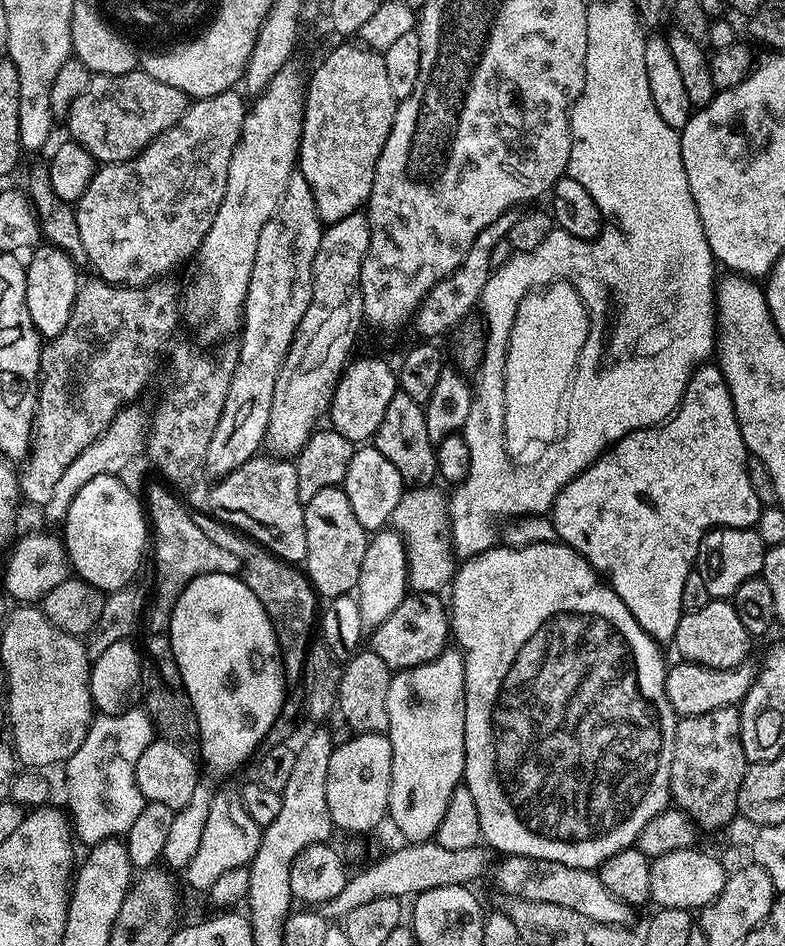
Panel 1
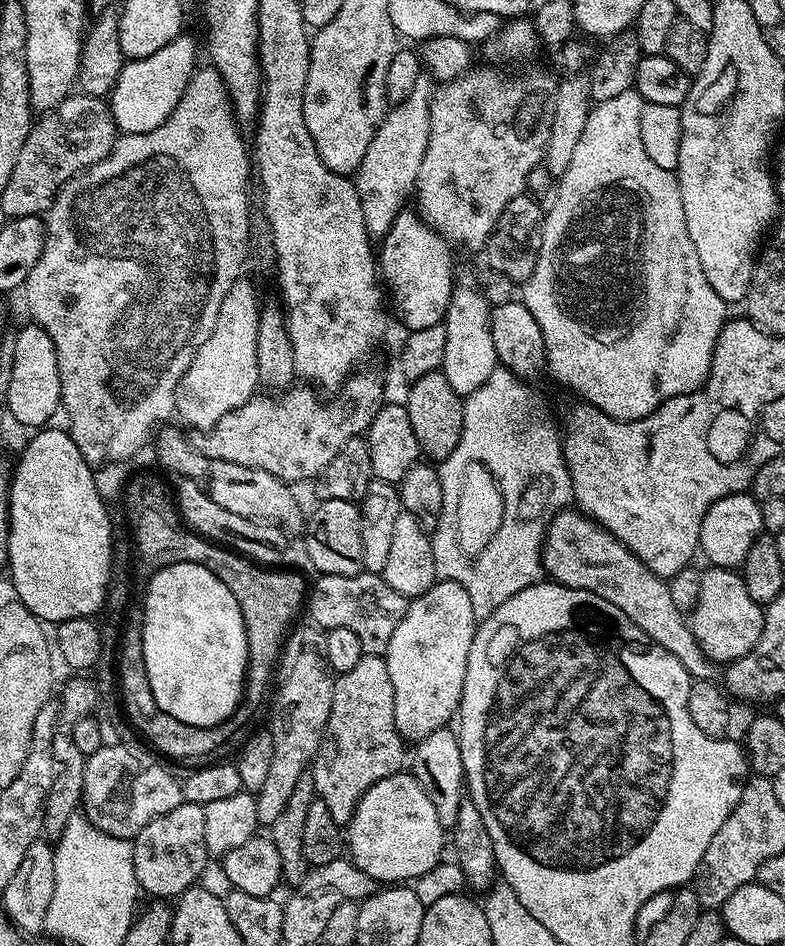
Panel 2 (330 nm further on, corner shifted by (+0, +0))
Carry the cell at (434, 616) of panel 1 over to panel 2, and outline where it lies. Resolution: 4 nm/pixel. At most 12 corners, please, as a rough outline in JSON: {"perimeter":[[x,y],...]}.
{"perimeter":[[375,572],[317,575],[311,623],[384,656],[409,597]]}

